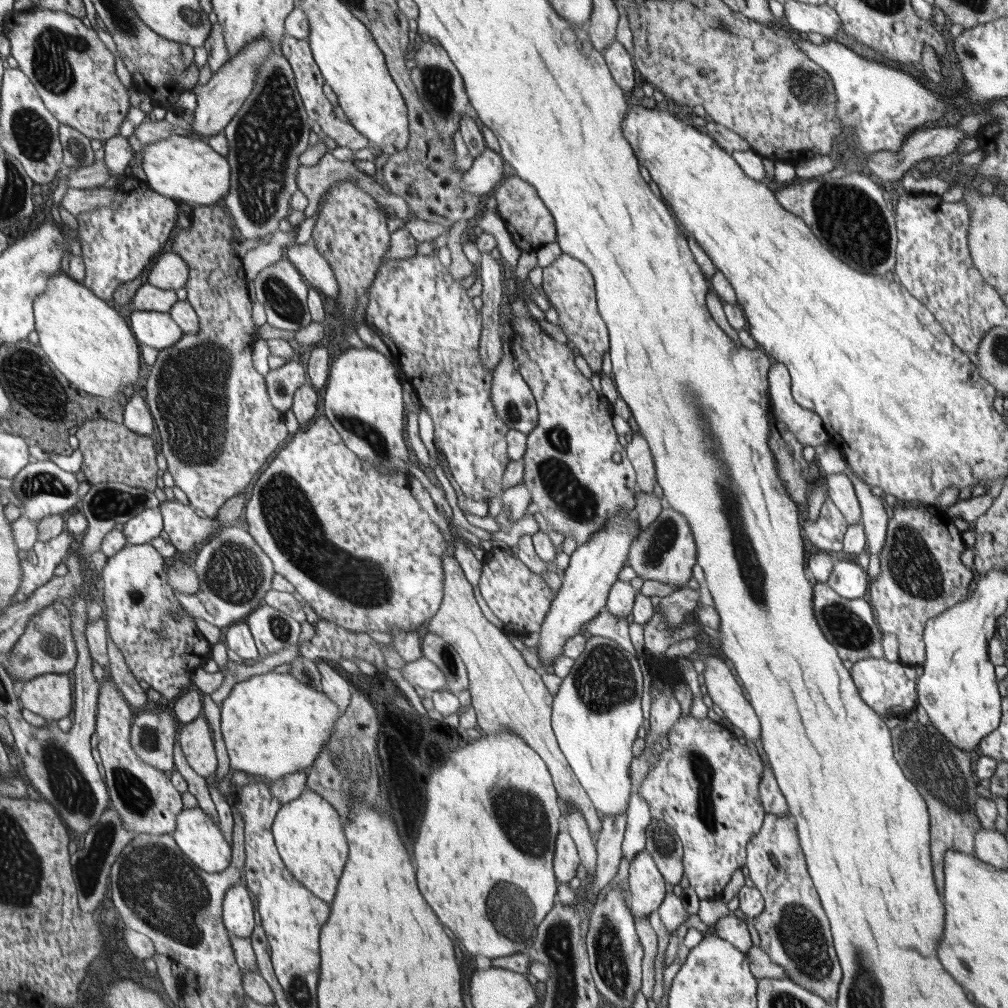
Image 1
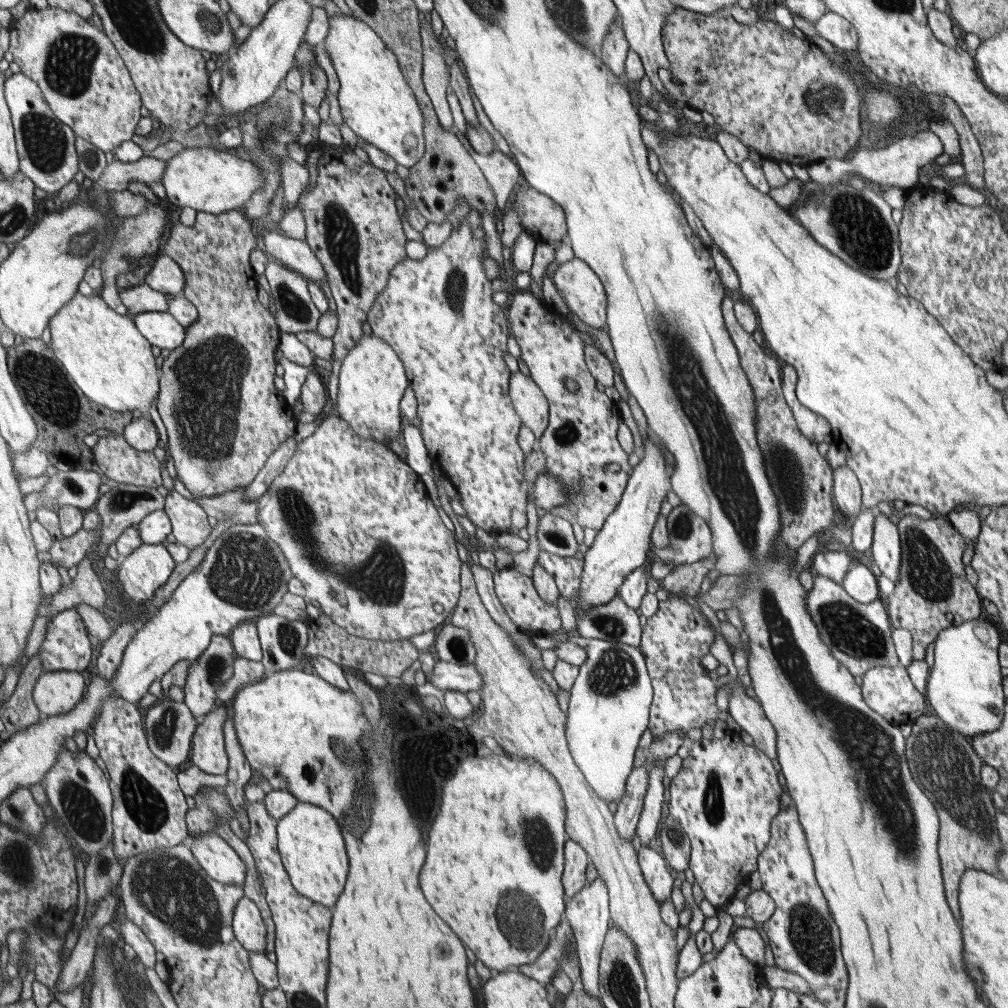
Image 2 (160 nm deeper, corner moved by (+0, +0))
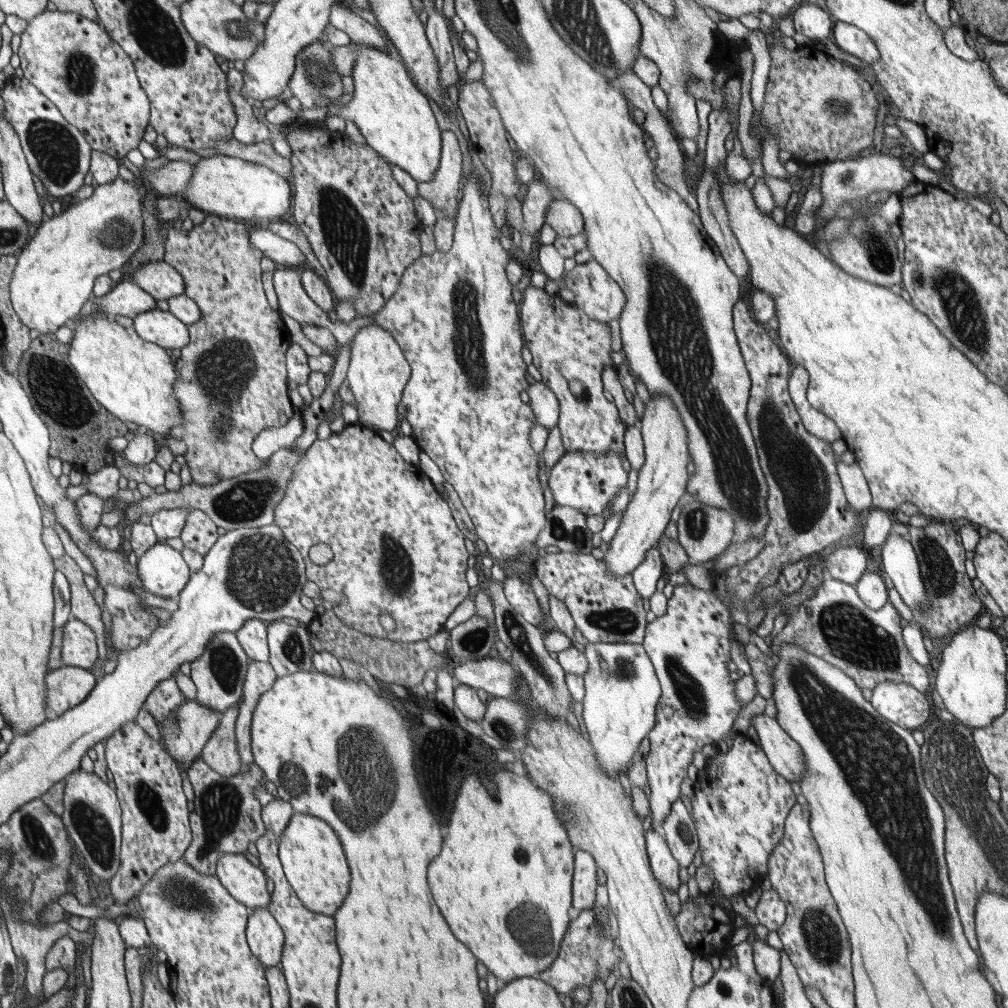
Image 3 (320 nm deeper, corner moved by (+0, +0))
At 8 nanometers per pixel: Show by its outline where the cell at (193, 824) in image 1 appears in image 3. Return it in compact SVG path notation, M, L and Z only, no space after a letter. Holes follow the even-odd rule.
M224 853L216 865L216 877L231 892L236 900L245 903L250 910L267 908L271 904L271 894L268 892L266 872L261 867L254 866L244 855Z

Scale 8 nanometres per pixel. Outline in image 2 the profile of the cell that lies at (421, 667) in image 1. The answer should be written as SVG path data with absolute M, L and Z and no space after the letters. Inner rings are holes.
M438 660L434 665L434 670L430 675L426 675L426 682L430 682L441 691L458 691L468 693L482 689L482 678L478 674L478 669L473 665L462 663L452 664Z

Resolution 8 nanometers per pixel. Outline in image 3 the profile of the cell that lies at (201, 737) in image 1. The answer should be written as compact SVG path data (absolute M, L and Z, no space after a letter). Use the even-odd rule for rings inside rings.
M232 706L222 713L219 728L212 733L199 756L212 767L212 770L225 777L234 777L244 768L234 735L236 718L238 718L237 706Z

